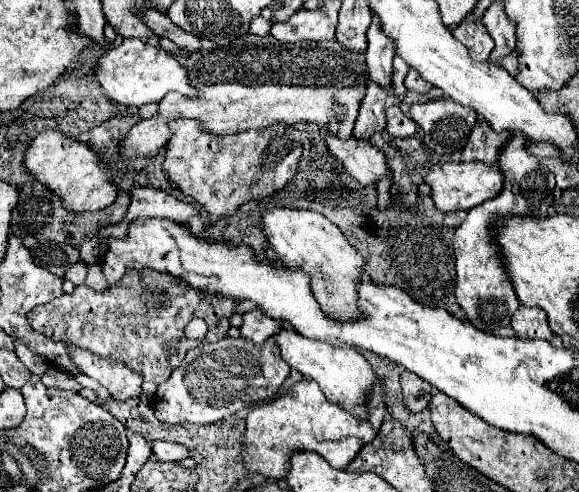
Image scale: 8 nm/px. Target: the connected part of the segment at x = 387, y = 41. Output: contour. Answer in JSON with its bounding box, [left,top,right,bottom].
[365,17,395,85]

